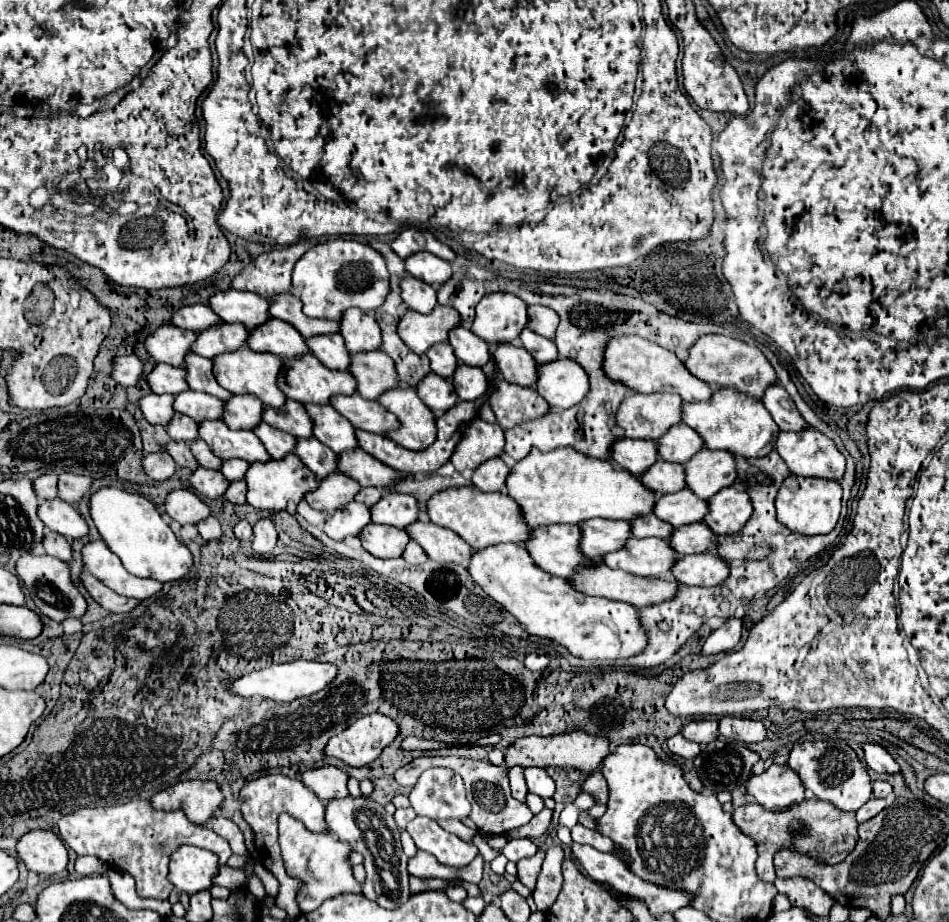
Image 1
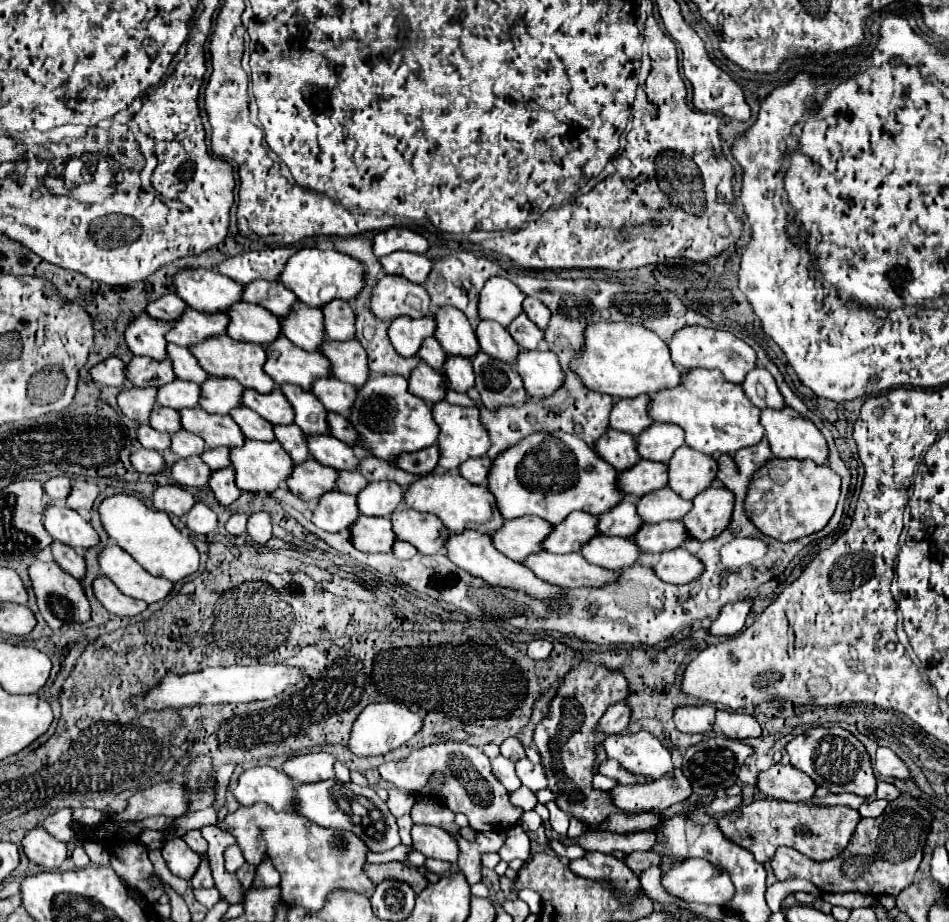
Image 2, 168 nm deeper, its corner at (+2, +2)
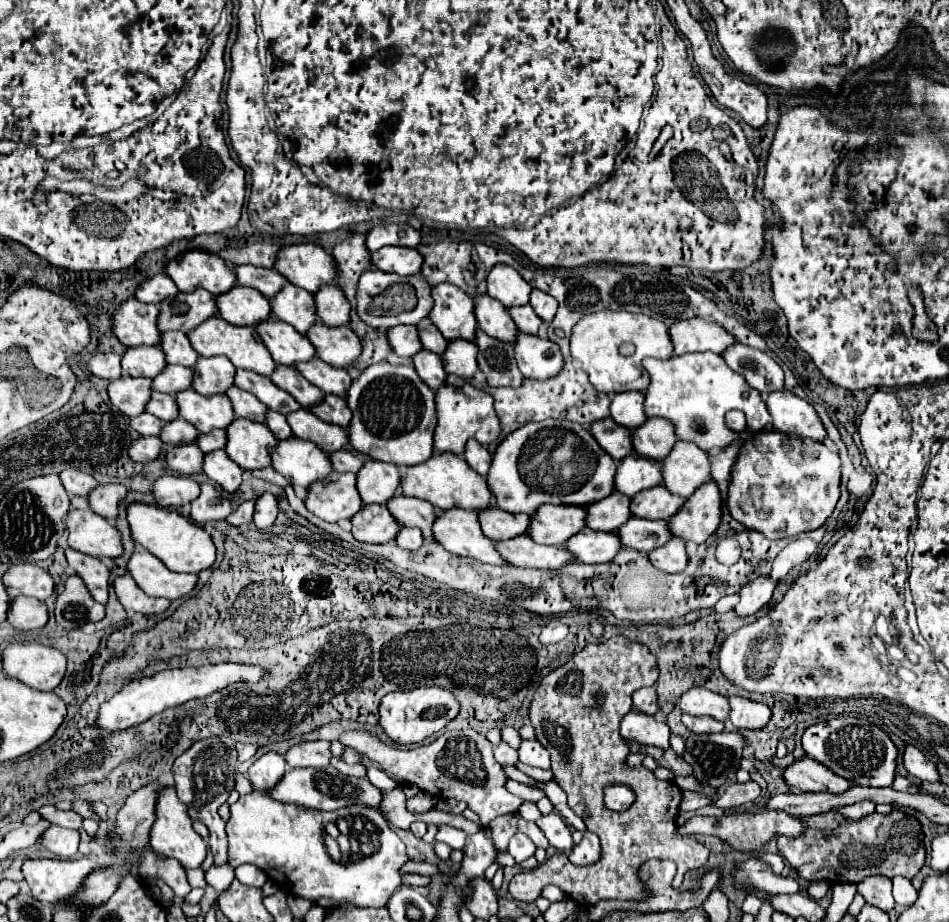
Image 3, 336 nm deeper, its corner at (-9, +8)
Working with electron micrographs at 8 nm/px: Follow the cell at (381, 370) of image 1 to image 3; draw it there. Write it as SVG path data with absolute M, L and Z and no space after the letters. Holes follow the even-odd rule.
M315 322L307 330L307 336L311 344L315 344L319 358L335 368L351 366L355 358L361 354L361 342L349 326L331 328L323 322Z

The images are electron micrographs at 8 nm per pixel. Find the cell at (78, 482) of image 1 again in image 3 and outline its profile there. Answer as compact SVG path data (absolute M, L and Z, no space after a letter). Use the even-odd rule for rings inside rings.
M103 484L89 494L89 506L103 518L117 518L117 508L125 496L127 488L123 484Z

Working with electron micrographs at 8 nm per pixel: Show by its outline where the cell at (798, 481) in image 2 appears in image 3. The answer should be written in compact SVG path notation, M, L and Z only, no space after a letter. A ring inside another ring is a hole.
M727 412L727 426L741 434L741 450L731 468L725 506L733 520L759 532L769 540L795 538L817 530L833 512L839 500L841 458L823 442L803 440L803 436L787 436L777 430L747 432L743 412Z

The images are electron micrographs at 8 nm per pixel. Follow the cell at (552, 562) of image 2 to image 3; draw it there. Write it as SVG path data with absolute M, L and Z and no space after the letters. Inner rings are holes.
M527 534L495 542L495 550L503 554L503 560L507 560L511 566L521 566L521 568L559 570L561 566L573 562L573 556L565 548L535 544Z

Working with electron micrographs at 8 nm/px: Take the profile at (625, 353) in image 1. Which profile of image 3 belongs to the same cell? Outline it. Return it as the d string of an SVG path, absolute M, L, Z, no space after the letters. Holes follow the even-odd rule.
M601 310L601 312L593 312L583 316L571 332L571 356L575 360L581 362L581 368L589 374L589 382L593 384L595 390L605 392L605 394L617 394L617 392L625 392L625 390L645 390L649 386L649 374L645 372L645 368L641 366L643 358L651 356L651 358L661 358L667 360L673 354L673 344L667 332L667 326L651 316L645 314L631 314L625 310ZM623 344L633 344L633 352L631 354L621 354L621 346Z

